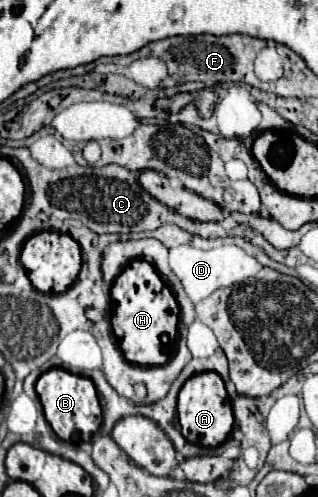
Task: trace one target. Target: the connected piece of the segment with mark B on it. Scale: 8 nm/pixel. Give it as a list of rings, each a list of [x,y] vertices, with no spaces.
[[[49,368],[37,380],[37,394],[43,404],[43,412],[53,432],[69,444],[89,442],[91,436],[101,426],[101,406],[97,398],[97,390],[89,378],[75,376],[63,368]]]

